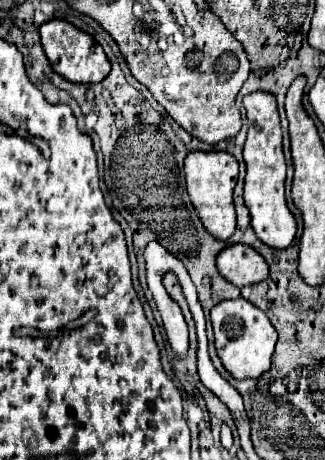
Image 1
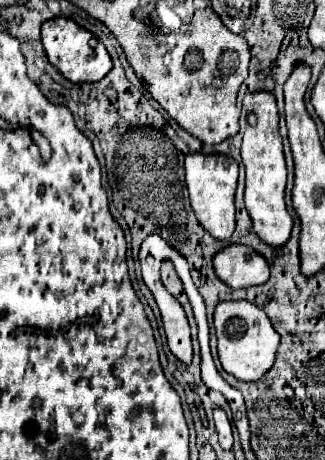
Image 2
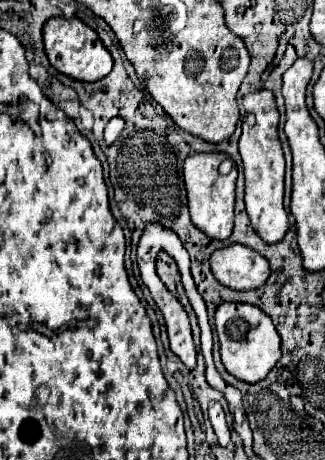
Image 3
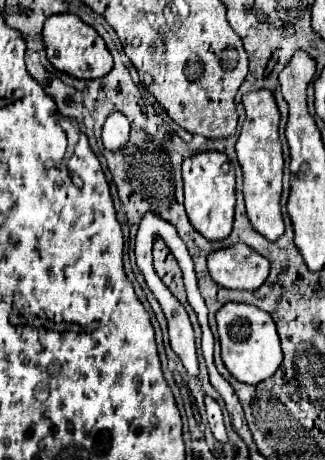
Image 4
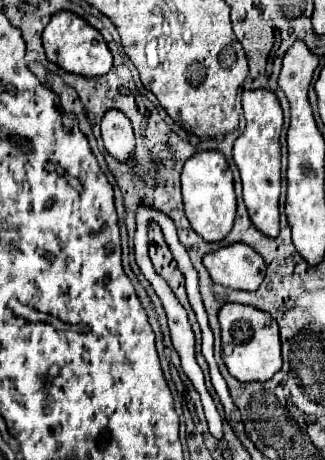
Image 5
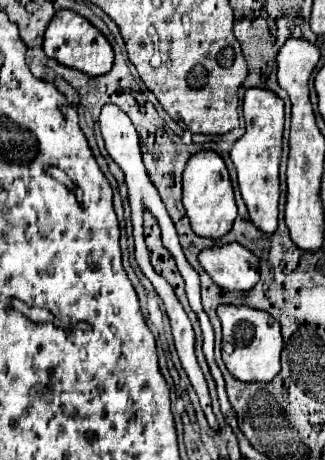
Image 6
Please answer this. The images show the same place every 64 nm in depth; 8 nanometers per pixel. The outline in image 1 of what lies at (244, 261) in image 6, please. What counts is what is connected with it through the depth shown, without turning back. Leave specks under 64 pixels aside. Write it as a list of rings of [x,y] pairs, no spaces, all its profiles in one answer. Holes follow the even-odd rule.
[[[232,244],[216,258],[218,272],[234,286],[252,286],[268,278],[266,260],[246,244]]]

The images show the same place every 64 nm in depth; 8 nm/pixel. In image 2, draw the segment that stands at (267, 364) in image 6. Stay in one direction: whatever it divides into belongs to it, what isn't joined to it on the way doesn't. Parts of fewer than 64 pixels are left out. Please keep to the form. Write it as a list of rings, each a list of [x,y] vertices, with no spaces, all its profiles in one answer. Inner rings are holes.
[[[246,300],[220,302],[214,310],[214,328],[218,338],[218,356],[222,368],[228,374],[232,374],[238,380],[256,382],[272,368],[280,346],[280,334],[272,328],[270,318],[258,306]]]

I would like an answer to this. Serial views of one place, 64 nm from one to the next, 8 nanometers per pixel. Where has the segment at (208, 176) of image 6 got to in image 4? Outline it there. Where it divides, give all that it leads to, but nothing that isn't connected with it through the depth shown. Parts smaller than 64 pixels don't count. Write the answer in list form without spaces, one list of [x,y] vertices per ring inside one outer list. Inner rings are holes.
[[[196,152],[186,158],[182,164],[182,180],[184,180],[184,206],[190,218],[190,224],[206,238],[206,240],[222,240],[232,232],[234,222],[234,168],[228,172],[222,166],[228,162],[224,152]]]

